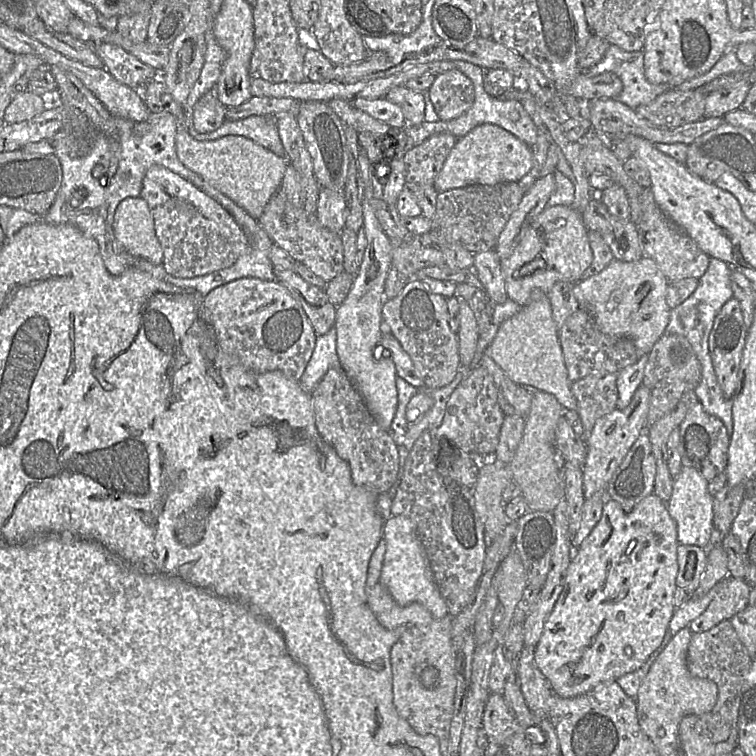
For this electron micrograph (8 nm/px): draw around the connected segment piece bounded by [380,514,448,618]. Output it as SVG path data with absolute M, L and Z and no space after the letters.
M390 515L385 520L382 539L386 542L386 551L380 574L380 583L395 602L399 605L419 603L435 618L447 616L446 602L434 580L428 557L418 536L414 521L404 515Z

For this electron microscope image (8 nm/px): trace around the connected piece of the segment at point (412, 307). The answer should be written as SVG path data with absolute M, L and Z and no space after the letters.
M414 280L396 297L386 300L382 318L389 332L411 357L421 386L437 389L453 381L461 366L457 333L449 325L447 298L433 293L422 280Z

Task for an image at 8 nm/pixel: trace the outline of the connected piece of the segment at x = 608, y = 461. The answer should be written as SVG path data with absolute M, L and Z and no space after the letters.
M640 385L627 407L599 418L591 432L586 433L587 456L582 466L583 490L586 499L606 486L637 438L647 431L647 416L650 405L650 390Z

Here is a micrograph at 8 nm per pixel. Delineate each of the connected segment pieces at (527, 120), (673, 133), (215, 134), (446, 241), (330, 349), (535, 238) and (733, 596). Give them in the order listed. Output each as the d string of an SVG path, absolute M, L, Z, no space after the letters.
M457 60L455 61L454 67L463 72L468 78L471 79L473 83L475 99L472 106L464 114L459 116L459 118L453 120L438 120L436 122L423 122L420 124L405 125L404 131L408 138L407 149L412 149L420 145L425 140L438 133L450 133L459 139L461 137L464 137L475 127L481 124L491 123L498 125L508 132L512 133L518 139L526 143L531 151L534 151L534 144L537 141L538 129L530 115L525 110L523 104L517 100L505 100L500 98L499 96L496 97L488 94L484 87L485 71L480 67L472 64L471 62Z
M611 98L589 100L588 108L591 114L589 121L595 134L603 133L613 136L634 134L653 143L684 143L689 145L698 137L725 123L723 117L714 117L702 118L699 121L674 128L658 127L649 120L636 116L636 109L632 109L626 104Z
M250 116L240 120L226 120L215 131L195 135L195 138L211 141L227 135L243 136L270 150L275 155L286 158L276 120L277 118L272 116Z
M502 182L495 185L473 184L439 192L431 229L420 236L421 243L439 249L462 245L473 254L492 249L526 191L518 182Z
M335 328L324 335L317 336L313 354L299 378L299 383L305 390L312 391L330 368L341 367L336 340Z
M571 205L545 207L530 220L512 254L501 261L507 298L523 307L536 289L549 293L559 281L578 282L592 260L589 231L582 214Z
M731 575L716 584L716 595L707 609L689 625L693 633L705 632L724 620L730 620L735 614L749 605L752 585Z

